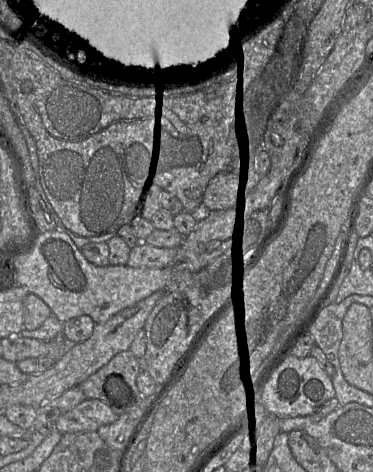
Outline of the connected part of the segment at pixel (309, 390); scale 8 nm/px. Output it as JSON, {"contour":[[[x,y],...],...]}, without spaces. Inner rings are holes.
{"contour":[[[289,355],[272,373],[265,385],[266,404],[271,413],[279,417],[311,415],[326,401],[335,397],[331,376],[313,356],[298,358]]]}

